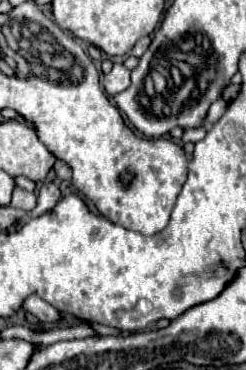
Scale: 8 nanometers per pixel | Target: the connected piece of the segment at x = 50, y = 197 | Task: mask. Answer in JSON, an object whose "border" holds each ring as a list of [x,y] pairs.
{"border":[[[46,182],[40,188],[36,207],[30,211],[29,216],[36,218],[52,210],[62,198],[61,191],[53,182]]]}

